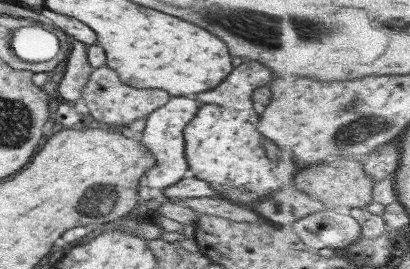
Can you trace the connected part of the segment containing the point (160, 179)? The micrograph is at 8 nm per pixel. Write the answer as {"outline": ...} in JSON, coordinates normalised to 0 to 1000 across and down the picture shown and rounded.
{"outline":[[[412,361],[412,372],[354,431],[354,468],[346,483],[344,532],[363,561],[376,591],[376,613],[361,632],[356,654],[361,695],[380,721],[434,669],[444,665],[449,636],[459,628],[446,572],[446,494],[449,468],[478,428],[480,375],[468,361]]]}

